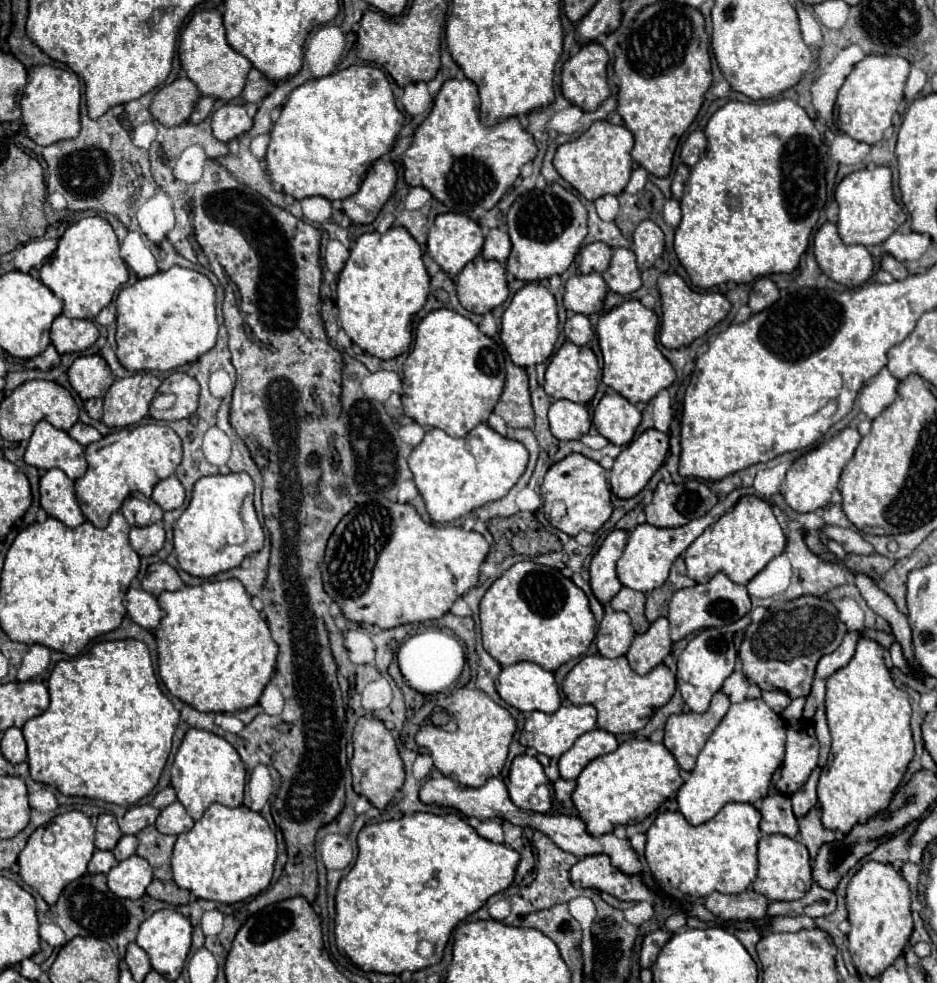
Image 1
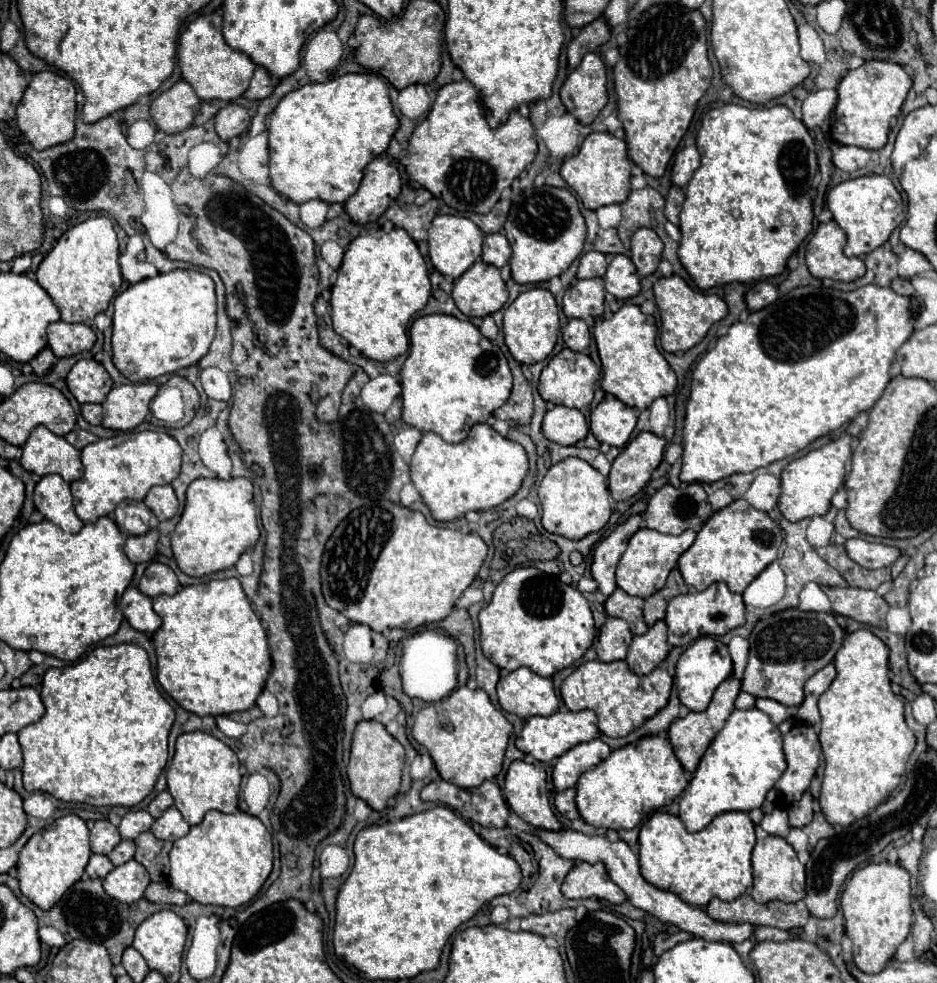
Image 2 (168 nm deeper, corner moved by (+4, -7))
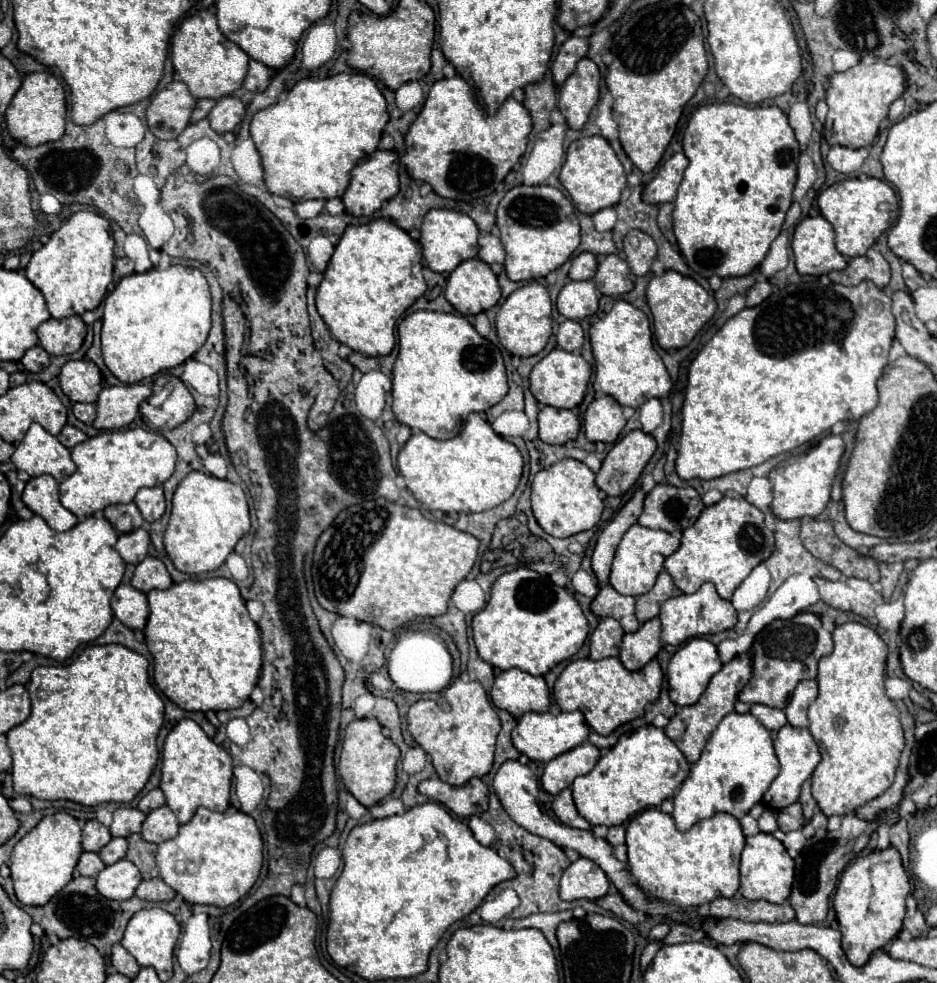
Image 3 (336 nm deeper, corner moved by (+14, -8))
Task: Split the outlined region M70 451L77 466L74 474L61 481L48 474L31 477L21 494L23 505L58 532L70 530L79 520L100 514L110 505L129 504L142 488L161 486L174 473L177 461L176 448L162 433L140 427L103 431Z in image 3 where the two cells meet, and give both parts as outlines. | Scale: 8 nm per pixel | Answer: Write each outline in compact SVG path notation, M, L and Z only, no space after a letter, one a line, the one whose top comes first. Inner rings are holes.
M140 427L103 431L98 436L87 438L84 443L76 444L70 451L70 457L77 468L74 474L59 481L60 501L62 506L75 514L79 520L100 514L110 505L129 504L142 488L161 486L174 473L177 461L176 448L162 433Z
M48 474L31 477L21 494L23 505L44 518L50 528L64 532L76 526L79 518L60 501L59 481Z

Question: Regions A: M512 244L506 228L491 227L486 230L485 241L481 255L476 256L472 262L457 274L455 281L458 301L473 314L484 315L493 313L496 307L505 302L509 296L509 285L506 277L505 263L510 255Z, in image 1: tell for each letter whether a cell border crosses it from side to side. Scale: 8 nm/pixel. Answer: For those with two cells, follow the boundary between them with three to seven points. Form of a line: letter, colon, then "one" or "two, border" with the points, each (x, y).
A: two, border (480, 255), (487, 259), (499, 261), (504, 266)

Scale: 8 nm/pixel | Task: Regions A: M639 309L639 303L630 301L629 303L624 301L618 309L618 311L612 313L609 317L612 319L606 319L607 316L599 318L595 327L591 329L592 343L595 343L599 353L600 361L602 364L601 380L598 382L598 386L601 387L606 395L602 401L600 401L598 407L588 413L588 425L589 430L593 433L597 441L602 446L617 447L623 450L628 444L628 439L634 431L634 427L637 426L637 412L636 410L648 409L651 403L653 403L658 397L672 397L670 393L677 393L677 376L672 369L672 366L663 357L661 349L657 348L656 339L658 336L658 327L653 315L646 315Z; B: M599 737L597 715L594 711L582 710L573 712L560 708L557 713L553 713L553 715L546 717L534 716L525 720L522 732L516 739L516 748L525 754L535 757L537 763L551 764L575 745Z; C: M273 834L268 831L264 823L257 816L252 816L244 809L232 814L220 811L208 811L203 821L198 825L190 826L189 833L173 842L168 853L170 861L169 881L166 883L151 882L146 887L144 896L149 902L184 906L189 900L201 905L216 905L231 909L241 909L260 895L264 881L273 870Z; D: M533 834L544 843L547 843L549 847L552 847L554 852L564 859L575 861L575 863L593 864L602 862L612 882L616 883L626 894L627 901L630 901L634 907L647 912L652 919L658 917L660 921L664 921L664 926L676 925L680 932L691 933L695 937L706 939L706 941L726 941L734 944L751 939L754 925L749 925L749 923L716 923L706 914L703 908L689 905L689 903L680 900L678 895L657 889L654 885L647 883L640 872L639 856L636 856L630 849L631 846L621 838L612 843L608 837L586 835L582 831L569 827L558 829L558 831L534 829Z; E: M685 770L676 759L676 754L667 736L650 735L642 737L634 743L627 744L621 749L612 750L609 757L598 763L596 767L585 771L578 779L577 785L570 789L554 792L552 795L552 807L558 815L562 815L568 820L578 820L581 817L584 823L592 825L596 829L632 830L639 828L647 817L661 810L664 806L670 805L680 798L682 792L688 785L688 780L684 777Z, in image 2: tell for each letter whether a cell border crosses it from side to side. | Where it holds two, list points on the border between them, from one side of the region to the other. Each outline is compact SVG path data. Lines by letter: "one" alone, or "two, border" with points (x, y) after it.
A: two, border (610, 395), (612, 394), (619, 398), (635, 410)
B: one
C: two, border (168, 882), (178, 890), (181, 890), (189, 899)
D: one
E: two, border (575, 787), (574, 802), (580, 816)

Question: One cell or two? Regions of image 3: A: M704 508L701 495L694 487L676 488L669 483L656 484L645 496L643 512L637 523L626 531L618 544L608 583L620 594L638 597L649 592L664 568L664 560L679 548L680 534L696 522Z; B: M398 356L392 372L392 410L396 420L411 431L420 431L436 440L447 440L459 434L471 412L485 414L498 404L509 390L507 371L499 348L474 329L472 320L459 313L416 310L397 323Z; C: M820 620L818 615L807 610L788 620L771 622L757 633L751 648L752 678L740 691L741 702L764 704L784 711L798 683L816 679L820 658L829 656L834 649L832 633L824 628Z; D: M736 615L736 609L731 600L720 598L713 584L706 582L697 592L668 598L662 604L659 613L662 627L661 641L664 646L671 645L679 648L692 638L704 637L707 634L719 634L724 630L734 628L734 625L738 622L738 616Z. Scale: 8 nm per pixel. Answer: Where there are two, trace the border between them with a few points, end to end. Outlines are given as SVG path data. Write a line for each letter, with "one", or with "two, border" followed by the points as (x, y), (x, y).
A: two, border (637, 523), (658, 529), (679, 535)
B: one
C: one
D: one

